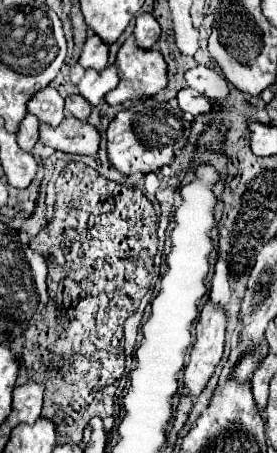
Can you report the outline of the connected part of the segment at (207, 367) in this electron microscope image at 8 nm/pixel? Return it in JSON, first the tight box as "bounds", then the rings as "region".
{"bounds":[183,303,225,399],"region":[[[207,303],[199,313],[195,327],[195,343],[191,347],[189,365],[183,369],[183,385],[191,399],[197,399],[221,361],[225,345],[225,313],[221,307]]]}

